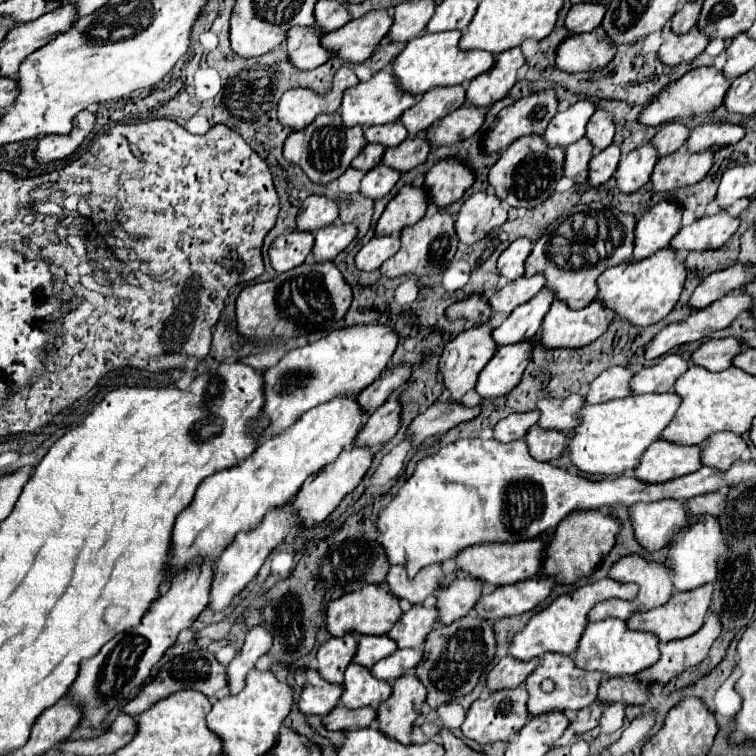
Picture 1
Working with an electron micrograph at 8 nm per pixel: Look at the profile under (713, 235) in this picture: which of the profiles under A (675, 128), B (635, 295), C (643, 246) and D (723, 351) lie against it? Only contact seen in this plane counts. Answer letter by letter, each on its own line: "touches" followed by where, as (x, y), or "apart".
A: apart
B: touches (676, 251)
C: touches (674, 236)
D: apart

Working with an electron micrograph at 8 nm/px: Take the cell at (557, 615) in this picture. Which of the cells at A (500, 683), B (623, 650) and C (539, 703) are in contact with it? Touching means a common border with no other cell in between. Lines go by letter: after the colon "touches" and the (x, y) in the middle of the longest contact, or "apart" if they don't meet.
A: touches (522, 661)
B: touches (579, 638)
C: touches (556, 653)

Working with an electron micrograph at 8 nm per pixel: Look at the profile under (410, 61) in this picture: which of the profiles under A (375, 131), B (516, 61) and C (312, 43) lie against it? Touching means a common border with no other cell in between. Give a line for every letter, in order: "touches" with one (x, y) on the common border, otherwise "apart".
A: apart
B: touches (482, 72)
C: apart

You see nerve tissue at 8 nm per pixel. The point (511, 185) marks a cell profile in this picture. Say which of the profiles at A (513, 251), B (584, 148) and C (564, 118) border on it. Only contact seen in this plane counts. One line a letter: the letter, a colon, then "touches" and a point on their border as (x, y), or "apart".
A: apart
B: touches (564, 161)
C: touches (550, 143)

